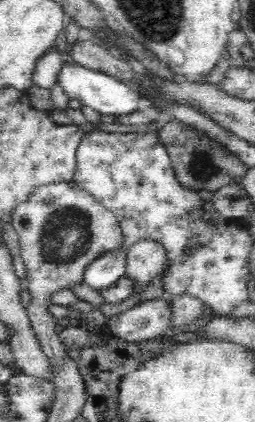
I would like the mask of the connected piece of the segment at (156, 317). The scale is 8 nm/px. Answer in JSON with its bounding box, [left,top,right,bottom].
[102,300,170,342]

